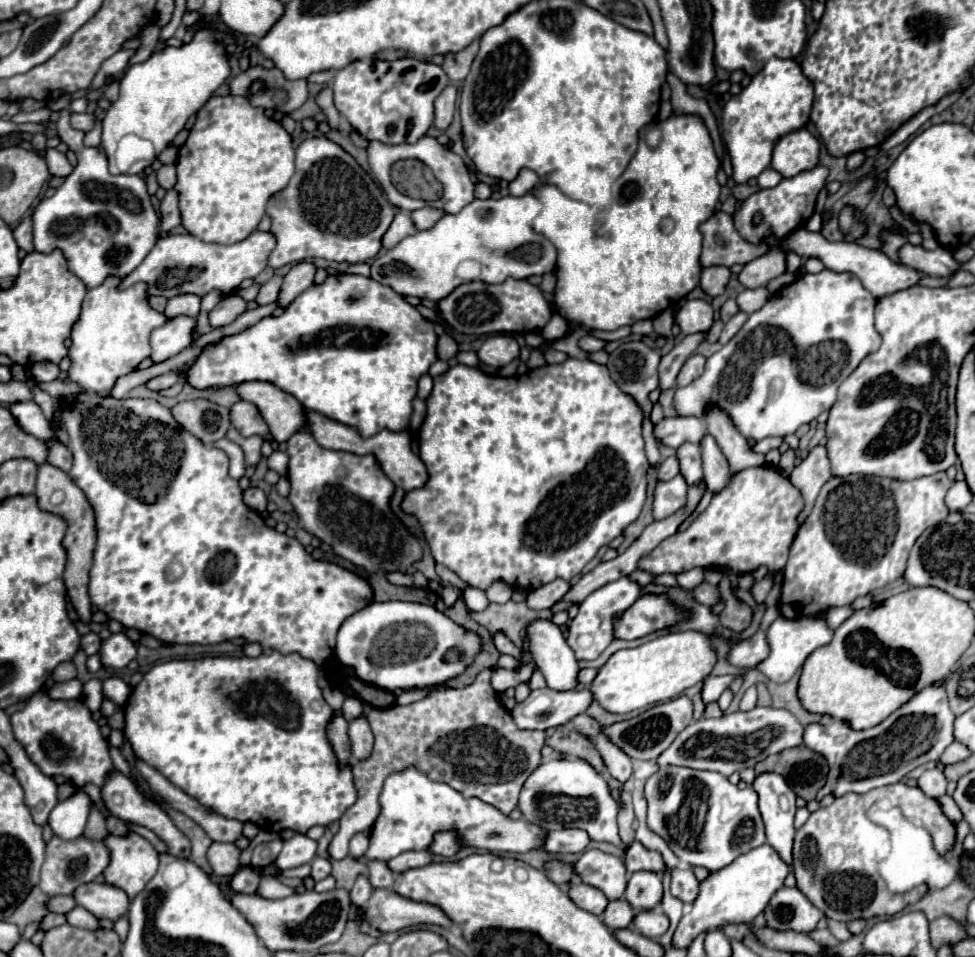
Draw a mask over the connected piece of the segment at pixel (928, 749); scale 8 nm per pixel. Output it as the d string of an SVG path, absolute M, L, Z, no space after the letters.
M928 686L892 712L886 720L866 730L852 730L846 720L832 720L830 724L806 724L802 744L820 752L830 766L830 776L826 786L820 790L818 800L830 792L834 796L844 796L848 792L862 794L872 788L888 786L900 782L910 770L938 760L944 748L954 740L954 718L956 716L948 706L944 686Z

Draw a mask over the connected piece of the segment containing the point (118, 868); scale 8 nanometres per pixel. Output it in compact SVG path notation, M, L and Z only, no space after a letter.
M136 832L128 834L128 838L108 836L104 842L112 850L112 862L104 870L104 878L108 884L126 890L132 900L156 874L158 852Z

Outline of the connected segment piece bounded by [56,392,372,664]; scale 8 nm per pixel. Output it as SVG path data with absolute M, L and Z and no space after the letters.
M80 392L70 396L56 398L62 404L60 418L70 436L70 452L74 456L72 468L68 476L72 482L86 494L92 510L94 510L94 524L96 524L96 548L94 548L94 562L88 572L88 594L92 604L102 610L110 620L118 620L126 628L136 628L160 640L162 644L218 644L224 640L244 638L248 642L258 642L262 648L272 648L282 654L300 654L316 664L328 660L336 646L336 634L342 622L352 616L354 612L362 610L372 602L372 588L360 576L330 564L314 560L296 538L288 538L286 534L278 534L274 528L268 528L262 516L250 510L242 502L242 490L238 480L228 476L228 456L212 446L204 446L198 438L192 438L174 418L170 408L158 404L156 400L140 400L140 398L114 398L108 394L92 394Z

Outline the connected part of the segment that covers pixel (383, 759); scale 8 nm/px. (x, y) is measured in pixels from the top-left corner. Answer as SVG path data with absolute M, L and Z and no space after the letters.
M482 670L476 676L476 680L464 688L432 688L426 698L412 702L408 706L394 704L390 708L372 708L366 714L370 728L374 732L374 750L370 758L354 762L352 766L354 784L358 788L358 800L340 818L340 830L328 848L334 860L348 856L348 842L356 832L364 832L372 828L372 822L380 812L378 796L384 778L392 774L392 770L404 770L404 766L420 766L420 770L424 770L430 778L436 778L438 782L448 782L454 790L460 790L462 794L468 796L476 796L496 806L504 814L510 814L516 808L524 778L528 778L528 774L542 762L540 750L544 746L544 732L516 728L510 712L506 712L500 696L490 686L490 674L492 670Z

